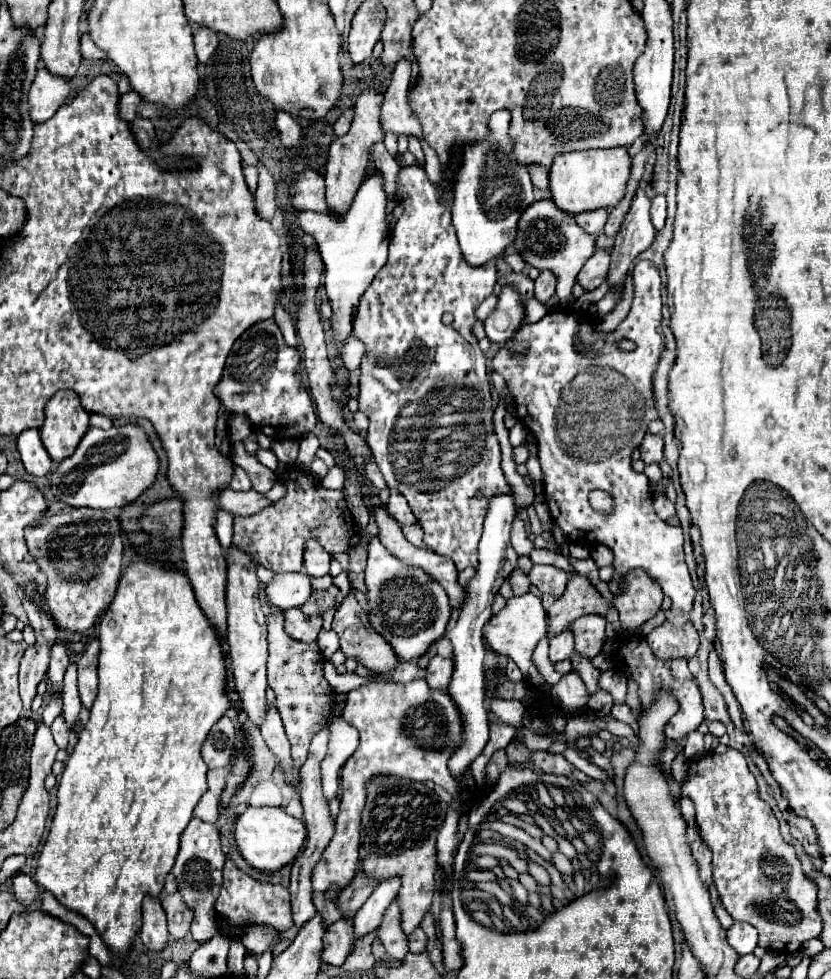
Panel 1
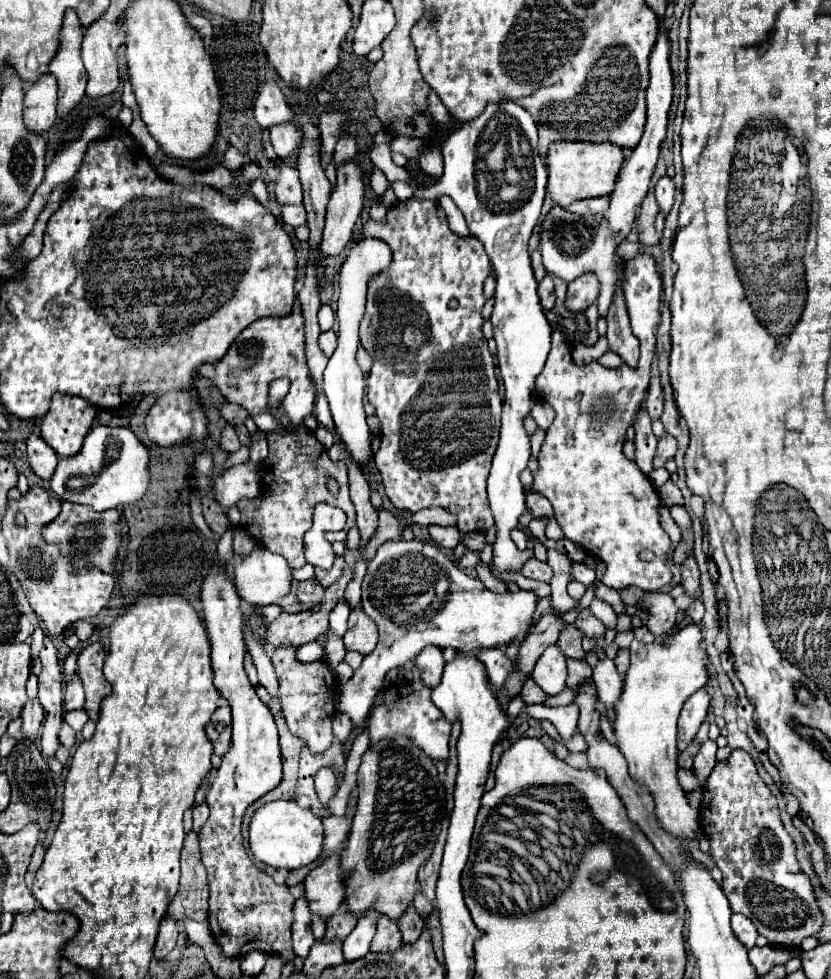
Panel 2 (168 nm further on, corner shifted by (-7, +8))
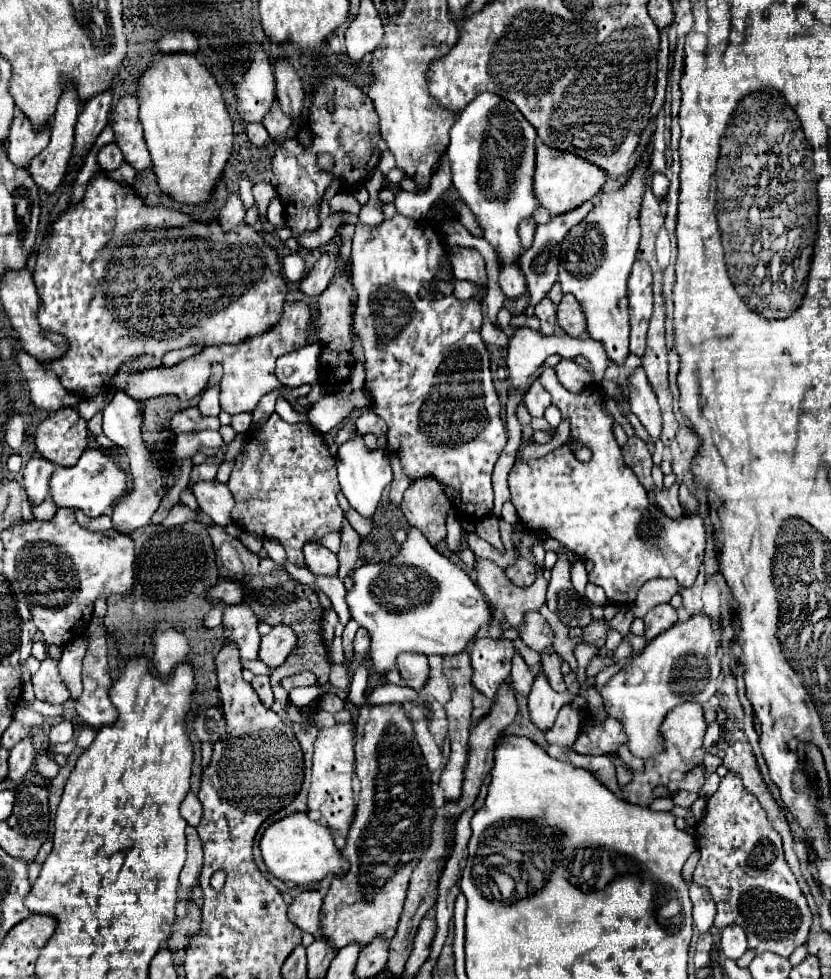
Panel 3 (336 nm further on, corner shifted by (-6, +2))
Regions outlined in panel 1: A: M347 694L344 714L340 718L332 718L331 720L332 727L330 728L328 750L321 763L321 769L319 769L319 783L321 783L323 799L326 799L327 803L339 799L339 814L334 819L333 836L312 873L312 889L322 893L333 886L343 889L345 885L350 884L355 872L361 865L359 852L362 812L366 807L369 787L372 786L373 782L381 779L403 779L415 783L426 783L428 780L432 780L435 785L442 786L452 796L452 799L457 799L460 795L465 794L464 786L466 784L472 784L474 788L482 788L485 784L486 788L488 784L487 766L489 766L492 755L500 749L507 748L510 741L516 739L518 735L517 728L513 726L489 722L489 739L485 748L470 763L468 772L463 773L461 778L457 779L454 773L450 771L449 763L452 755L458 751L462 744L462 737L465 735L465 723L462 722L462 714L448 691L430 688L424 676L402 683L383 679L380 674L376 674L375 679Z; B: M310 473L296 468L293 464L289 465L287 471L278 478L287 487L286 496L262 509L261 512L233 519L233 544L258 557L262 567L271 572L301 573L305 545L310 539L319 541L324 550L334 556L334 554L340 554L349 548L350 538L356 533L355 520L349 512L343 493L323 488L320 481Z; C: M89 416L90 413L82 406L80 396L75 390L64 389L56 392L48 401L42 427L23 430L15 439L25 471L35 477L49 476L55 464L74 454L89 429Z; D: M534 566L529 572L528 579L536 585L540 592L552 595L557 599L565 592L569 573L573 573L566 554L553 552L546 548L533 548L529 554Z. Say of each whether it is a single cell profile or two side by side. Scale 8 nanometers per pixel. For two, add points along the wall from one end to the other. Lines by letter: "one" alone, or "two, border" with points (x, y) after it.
A: two, border (341, 718), (358, 732), (358, 743), (354, 751), (341, 766), (338, 797)
B: one
C: two, border (40, 429), (39, 436), (43, 447), (54, 464)
D: two, border (534, 565), (536, 563), (550, 564), (569, 572)

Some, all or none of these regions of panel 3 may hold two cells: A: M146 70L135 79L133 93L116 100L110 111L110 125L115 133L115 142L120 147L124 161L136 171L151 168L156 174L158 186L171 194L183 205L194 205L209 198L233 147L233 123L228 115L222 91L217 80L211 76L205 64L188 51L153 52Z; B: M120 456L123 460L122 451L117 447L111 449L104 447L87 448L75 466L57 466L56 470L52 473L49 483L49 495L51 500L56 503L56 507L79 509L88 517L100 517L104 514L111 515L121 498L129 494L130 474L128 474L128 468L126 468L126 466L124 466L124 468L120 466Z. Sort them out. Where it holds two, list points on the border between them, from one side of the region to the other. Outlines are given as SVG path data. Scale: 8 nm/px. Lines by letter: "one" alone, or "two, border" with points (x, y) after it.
A: two, border (133, 93), (138, 105), (138, 118), (142, 126), (143, 139), (152, 166)
B: one

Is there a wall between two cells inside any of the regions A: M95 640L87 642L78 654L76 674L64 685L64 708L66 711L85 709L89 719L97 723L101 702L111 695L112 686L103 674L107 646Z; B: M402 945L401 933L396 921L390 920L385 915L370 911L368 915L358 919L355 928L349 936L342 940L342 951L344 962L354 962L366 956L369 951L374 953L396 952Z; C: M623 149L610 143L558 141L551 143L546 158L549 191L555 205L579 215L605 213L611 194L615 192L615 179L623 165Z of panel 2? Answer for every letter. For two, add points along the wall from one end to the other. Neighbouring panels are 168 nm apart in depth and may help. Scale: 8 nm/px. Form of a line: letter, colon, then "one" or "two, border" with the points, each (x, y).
A: two, border (76, 673), (81, 679), (85, 693), (84, 708)
B: two, border (379, 915), (369, 944), (370, 950)
C: two, border (607, 197), (577, 199), (564, 208)

